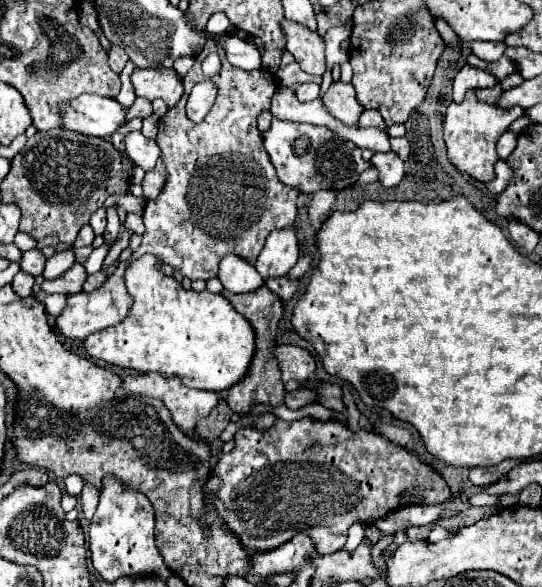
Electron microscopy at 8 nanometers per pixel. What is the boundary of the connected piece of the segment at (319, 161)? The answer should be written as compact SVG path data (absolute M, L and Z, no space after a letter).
M273 117L269 131L263 133L265 149L271 157L271 163L277 169L277 177L291 187L297 187L301 193L315 193L321 189L345 189L353 185L359 175L369 167L361 159L361 149L349 141L341 141L327 127L279 121Z

